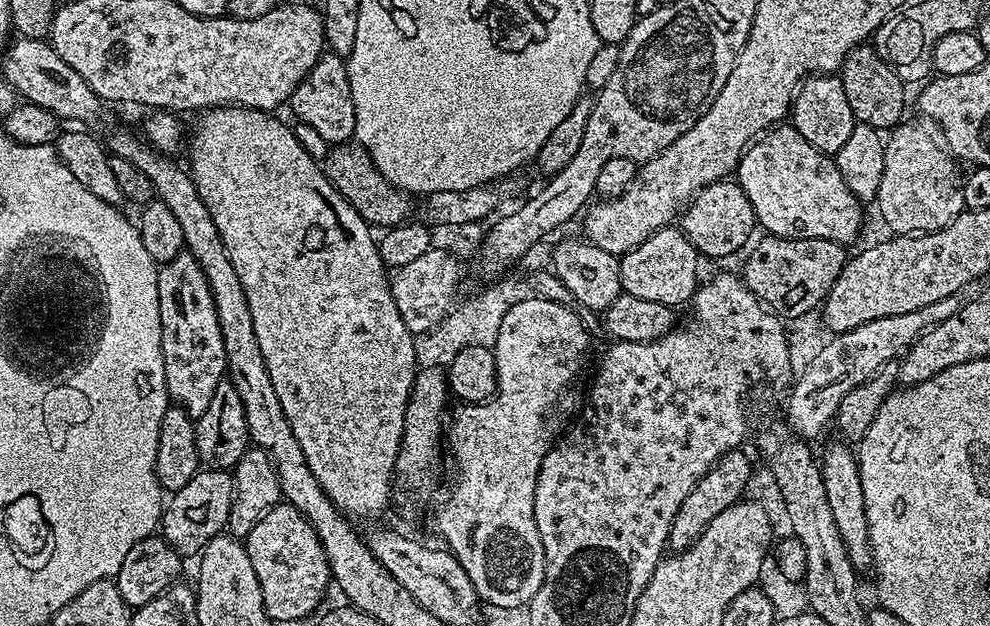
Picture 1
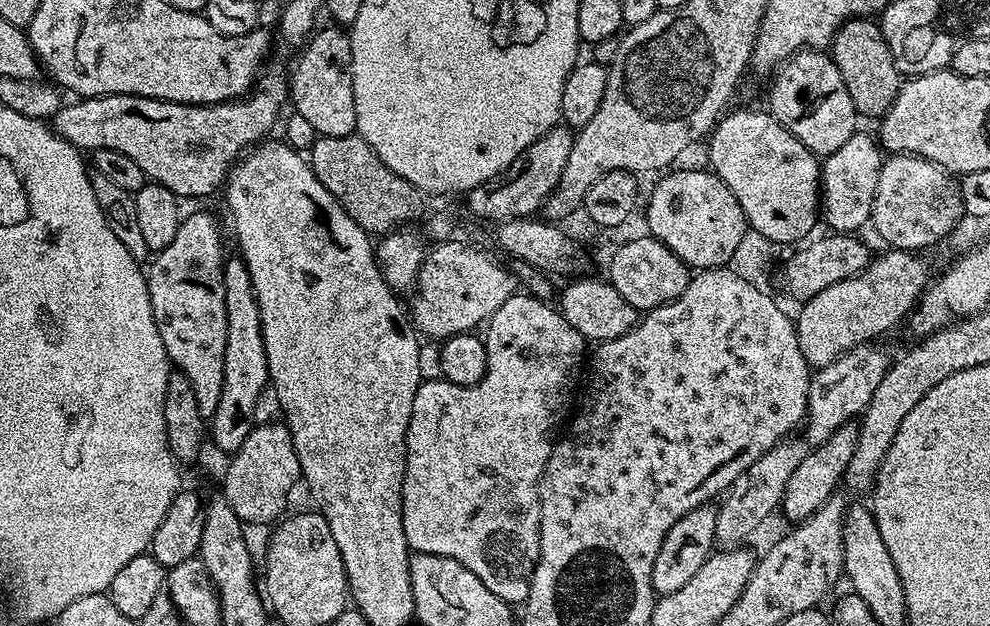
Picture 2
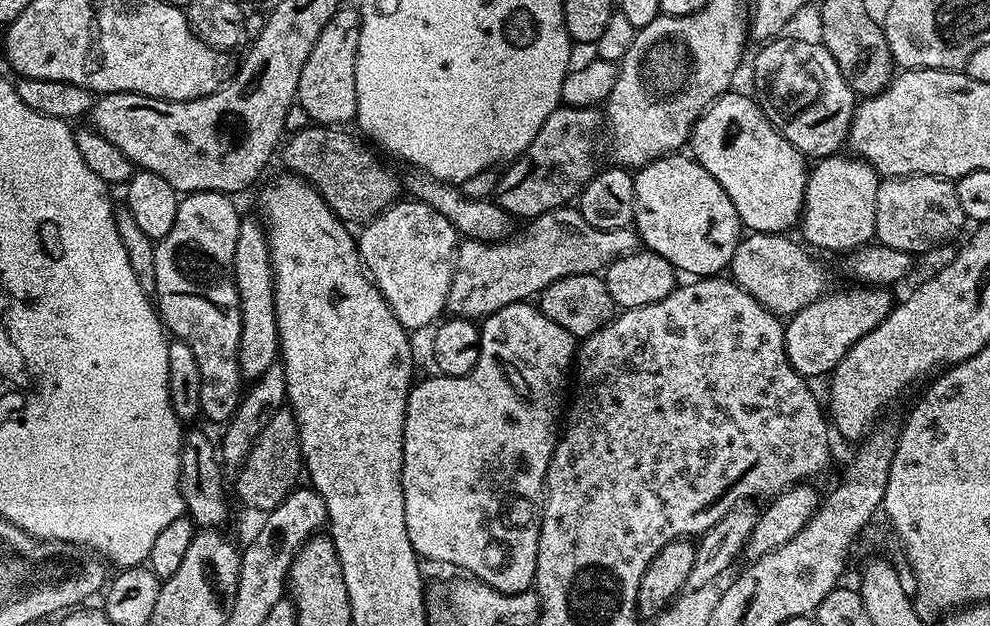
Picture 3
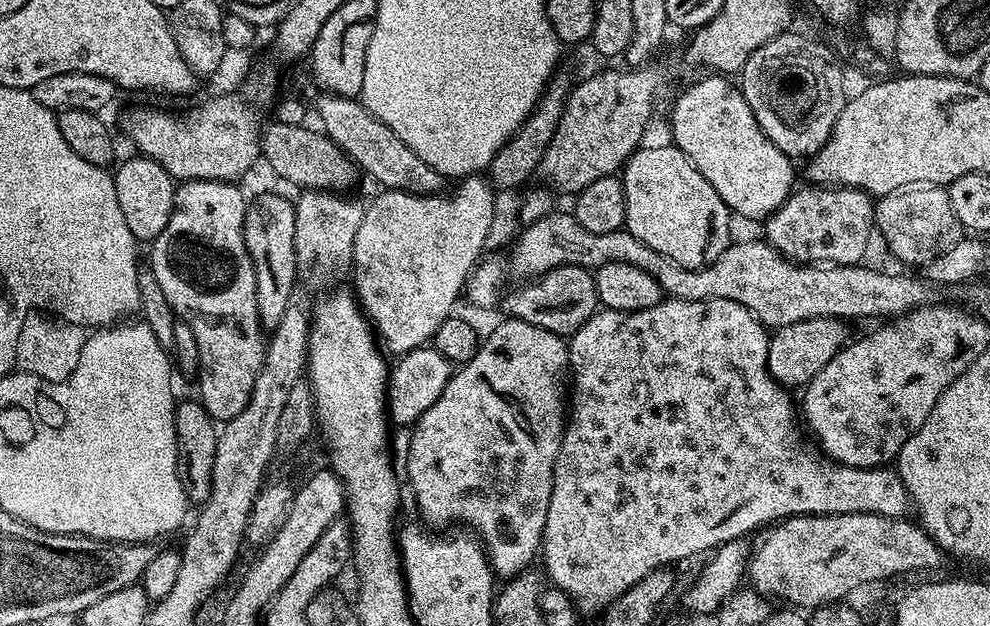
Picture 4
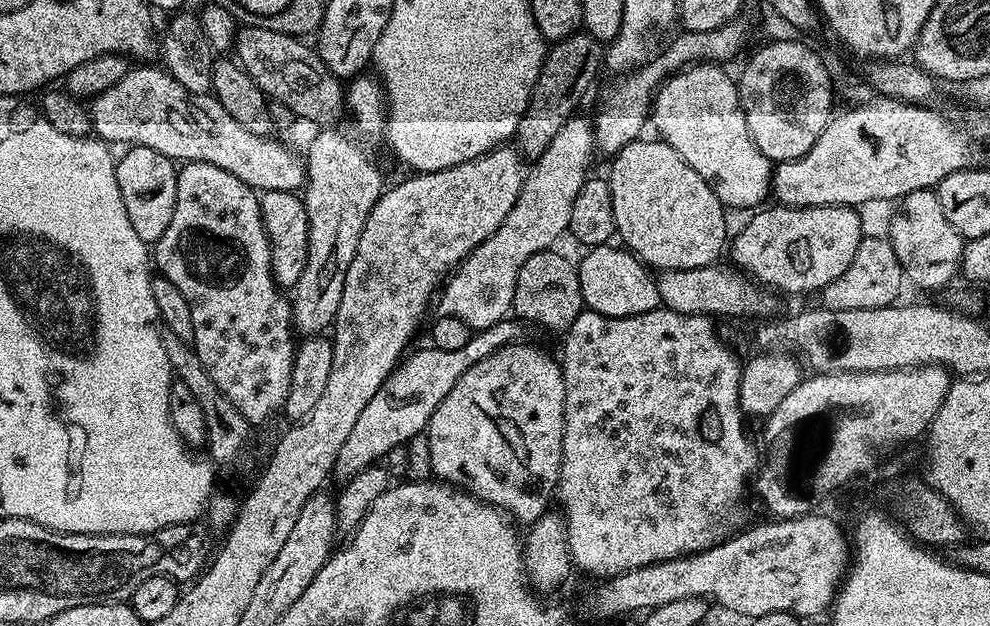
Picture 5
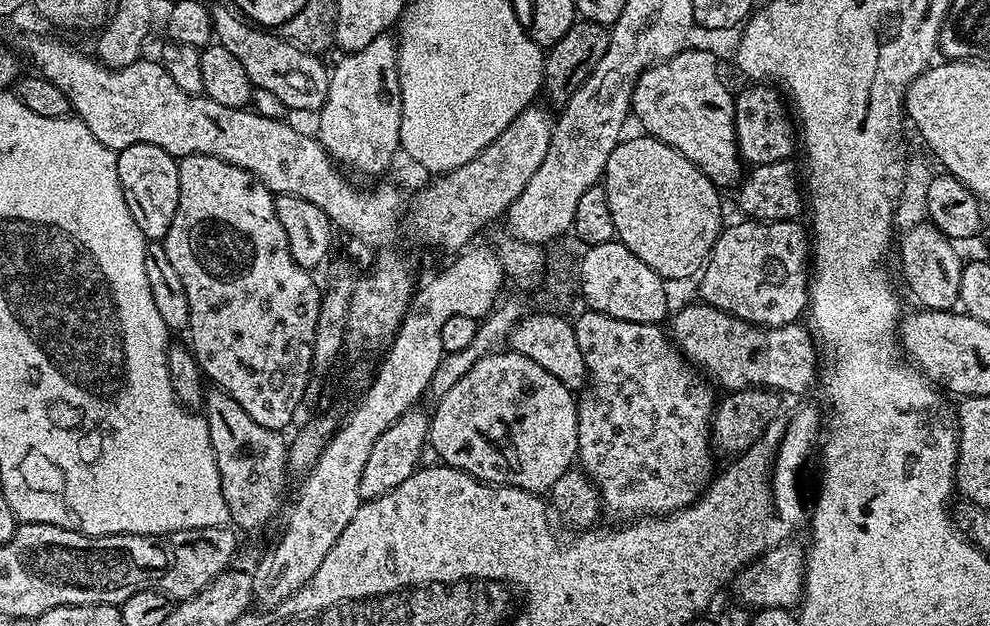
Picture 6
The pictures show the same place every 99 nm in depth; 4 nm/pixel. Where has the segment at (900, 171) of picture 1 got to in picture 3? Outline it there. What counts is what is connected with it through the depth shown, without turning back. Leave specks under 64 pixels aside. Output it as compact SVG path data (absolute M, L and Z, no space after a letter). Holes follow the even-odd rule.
M893 176L881 179L876 203L876 234L879 243L909 254L928 252L952 240L966 224L958 206L955 183L943 176Z

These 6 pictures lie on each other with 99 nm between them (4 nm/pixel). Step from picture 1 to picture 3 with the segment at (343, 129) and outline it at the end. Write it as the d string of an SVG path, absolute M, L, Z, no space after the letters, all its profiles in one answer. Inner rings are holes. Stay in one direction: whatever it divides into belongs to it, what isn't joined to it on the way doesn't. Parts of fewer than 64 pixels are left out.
M341 6L326 22L310 58L302 66L302 78L298 78L296 98L309 121L320 126L344 126L356 118L356 59L358 58L358 34L360 13L355 7Z

